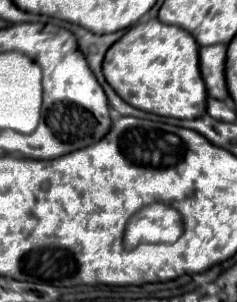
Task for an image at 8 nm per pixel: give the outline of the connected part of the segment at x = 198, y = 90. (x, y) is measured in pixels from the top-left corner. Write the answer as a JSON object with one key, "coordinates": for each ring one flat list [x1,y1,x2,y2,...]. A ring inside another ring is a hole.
{"coordinates":[[160,20,132,26,110,46,102,70,116,94,134,108,180,120,194,120,206,114,208,94,198,68,198,44,178,26]]}

